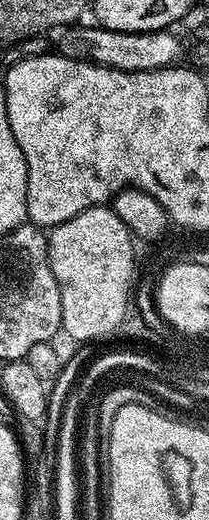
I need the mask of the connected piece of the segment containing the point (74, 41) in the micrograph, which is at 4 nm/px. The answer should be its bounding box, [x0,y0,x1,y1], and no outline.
[48,23,180,73]

